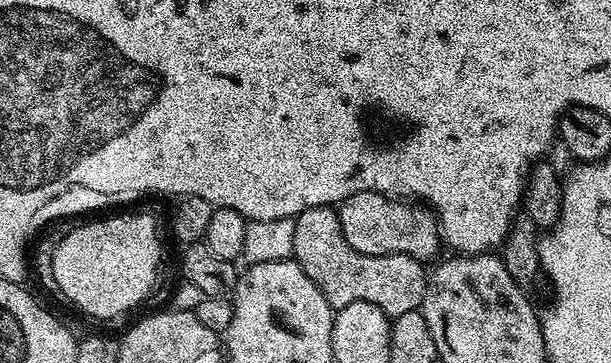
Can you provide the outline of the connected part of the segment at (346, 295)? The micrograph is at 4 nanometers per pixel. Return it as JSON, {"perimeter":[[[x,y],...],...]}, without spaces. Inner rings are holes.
{"perimeter":[[[329,205],[312,207],[293,218],[292,257],[298,266],[320,287],[330,308],[337,311],[348,303],[367,301],[393,319],[418,309],[426,294],[428,269],[423,262],[403,253],[392,255],[364,255],[344,239],[337,208]]]}

